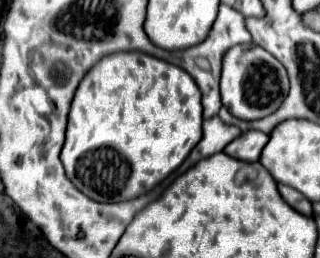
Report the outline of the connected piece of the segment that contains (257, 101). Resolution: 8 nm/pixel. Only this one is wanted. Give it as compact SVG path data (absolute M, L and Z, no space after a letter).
M252 43L236 45L224 55L220 93L222 93L222 103L228 107L228 111L234 117L244 121L256 121L256 119L264 119L266 115L272 115L286 99L288 87L290 87L290 79L286 69L276 61L276 57L272 57L262 47Z

